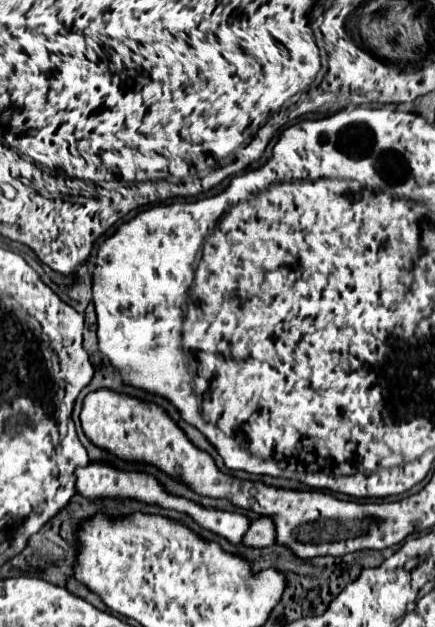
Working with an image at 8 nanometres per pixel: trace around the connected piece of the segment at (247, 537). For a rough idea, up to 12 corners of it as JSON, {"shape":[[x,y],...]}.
{"shape":[[270,516],[256,518],[242,540],[262,548],[276,542],[276,526]]}

